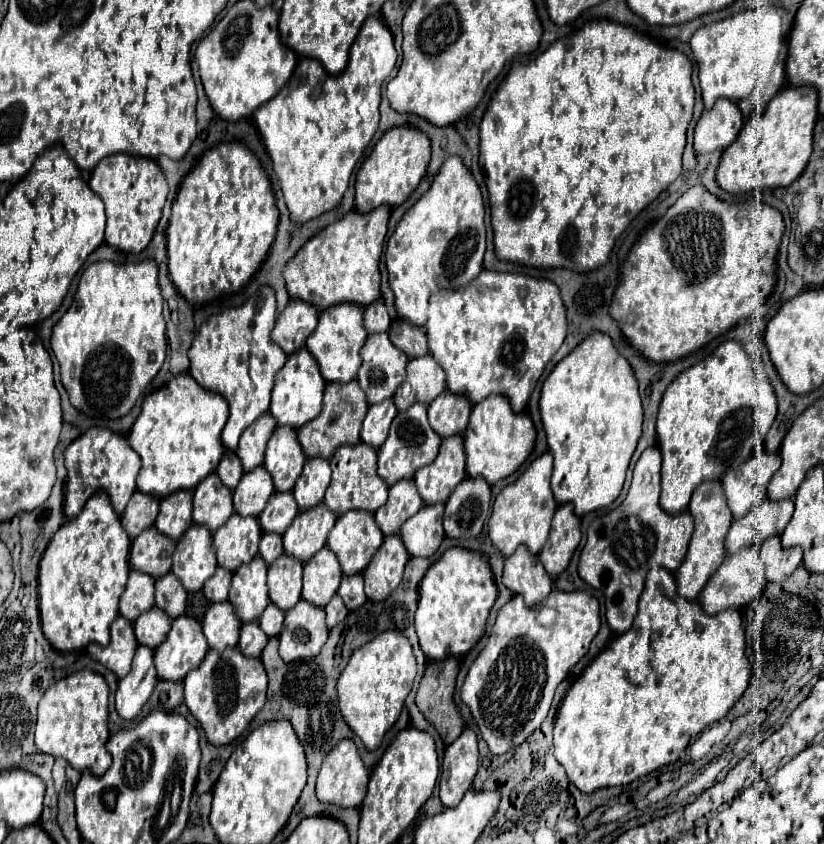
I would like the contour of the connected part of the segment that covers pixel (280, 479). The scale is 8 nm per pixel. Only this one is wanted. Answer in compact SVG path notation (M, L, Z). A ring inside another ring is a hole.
M276 427L264 457L264 467L274 479L274 489L292 491L304 461L306 455L298 443L296 431L292 427Z

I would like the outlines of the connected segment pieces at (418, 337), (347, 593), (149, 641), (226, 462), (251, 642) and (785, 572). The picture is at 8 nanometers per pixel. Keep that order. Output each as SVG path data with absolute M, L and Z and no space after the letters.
M396 319L388 331L392 343L402 349L410 359L428 353L428 339L424 327L414 327L404 319Z
M360 573L356 575L350 575L350 577L342 577L342 583L340 583L340 589L338 589L338 595L344 599L346 607L350 611L358 609L360 605L366 603L366 595L364 595L364 579Z
M152 607L150 611L142 613L136 621L134 621L134 631L136 631L136 639L140 645L146 645L150 649L156 649L166 633L170 631L170 623L172 619L158 607Z
M228 449L228 451L224 453L224 457L222 457L222 461L220 461L220 465L218 465L216 473L218 473L218 477L222 479L222 483L224 483L226 487L234 489L234 487L238 485L240 477L242 477L242 473L244 473L242 463L240 463L240 459L238 459L238 455L236 455L234 451L230 451L230 449Z
M258 621L254 623L244 623L242 631L240 631L240 641L238 641L238 649L246 655L246 657L260 657L264 647L268 643L268 635L260 629Z
M772 535L760 545L760 559L766 565L768 581L784 581L802 563L802 549L800 547L786 549L780 545L780 537Z

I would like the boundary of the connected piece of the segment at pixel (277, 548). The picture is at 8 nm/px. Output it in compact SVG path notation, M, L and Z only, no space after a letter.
M262 533L262 539L260 539L260 557L270 565L282 553L284 553L282 551L282 535Z

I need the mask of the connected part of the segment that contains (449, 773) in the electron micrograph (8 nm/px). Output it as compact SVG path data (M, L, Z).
M466 727L462 735L446 749L444 771L440 777L440 799L444 807L454 807L472 787L478 769L478 741L476 733Z

